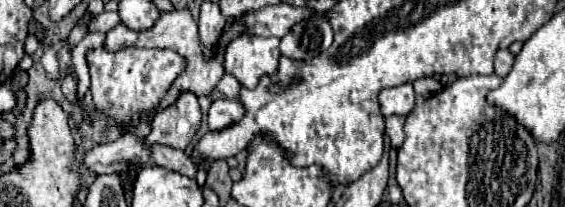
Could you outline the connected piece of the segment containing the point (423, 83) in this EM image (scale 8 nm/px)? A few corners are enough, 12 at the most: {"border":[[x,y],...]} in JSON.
{"border":[[417,79],[413,83],[419,97],[429,97],[443,89],[437,79]]}

